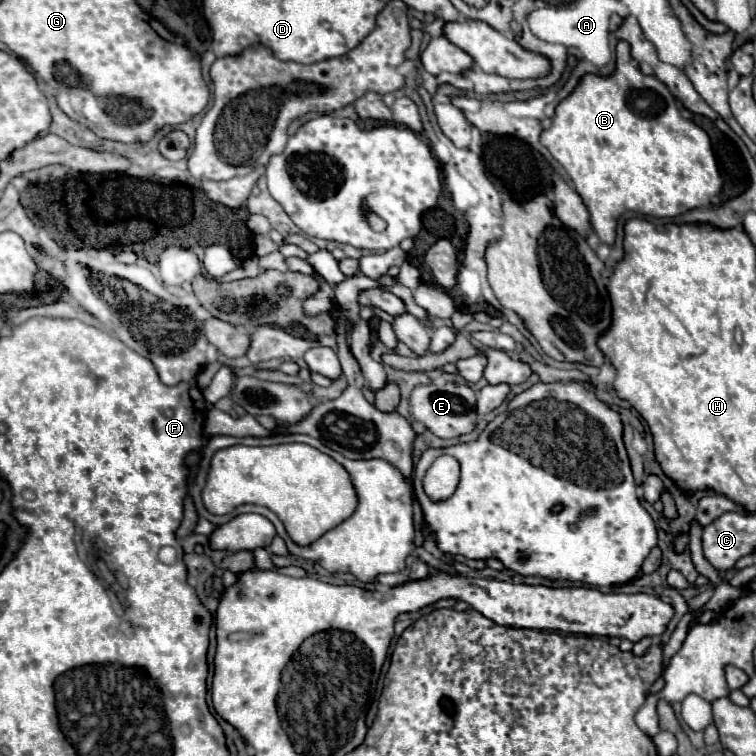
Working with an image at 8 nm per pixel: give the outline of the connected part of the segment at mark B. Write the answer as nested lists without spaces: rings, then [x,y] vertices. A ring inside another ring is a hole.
[[[619,41],[613,75],[583,75],[573,93],[557,105],[551,125],[541,133],[541,143],[565,167],[575,183],[575,191],[591,215],[591,227],[603,243],[613,245],[617,217],[625,211],[653,217],[675,217],[687,209],[709,205],[709,199],[721,191],[723,179],[717,171],[709,135],[695,123],[685,121],[675,105],[675,97],[667,85],[655,75],[641,73],[631,63],[627,41]]]

